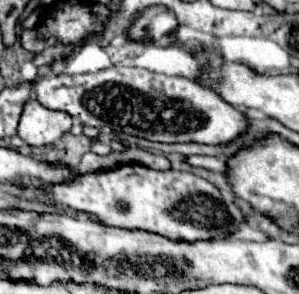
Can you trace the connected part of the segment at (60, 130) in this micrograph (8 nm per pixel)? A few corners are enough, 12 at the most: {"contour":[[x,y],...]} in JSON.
{"contour":[[25,103],[19,137],[45,147],[71,131],[65,111]]}

